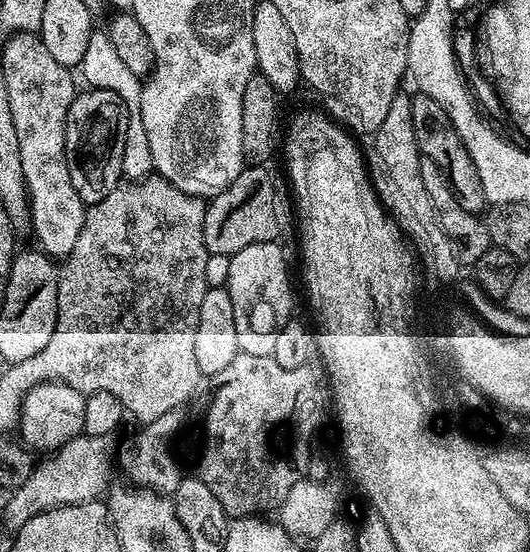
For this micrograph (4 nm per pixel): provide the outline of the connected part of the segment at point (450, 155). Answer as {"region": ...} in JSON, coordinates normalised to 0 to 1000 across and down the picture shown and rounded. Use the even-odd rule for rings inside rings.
{"region":[[[785,167],[775,176],[775,230],[783,239],[783,257],[791,263],[792,279],[817,288],[817,295],[825,295],[862,368],[870,368],[877,382],[909,388],[915,366],[908,346],[908,322],[900,319],[900,303],[892,303],[892,288],[885,288],[877,263],[851,232],[851,219],[840,208],[840,201],[817,179],[809,179],[794,167]]]}

